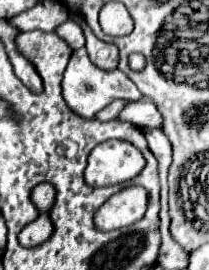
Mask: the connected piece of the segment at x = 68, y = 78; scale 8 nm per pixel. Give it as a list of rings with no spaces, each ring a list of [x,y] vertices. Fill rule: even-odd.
[[[83,49],[73,51],[63,77],[63,97],[71,109],[79,109],[79,97],[125,97],[139,101],[137,85],[119,69],[103,71],[89,61]]]

